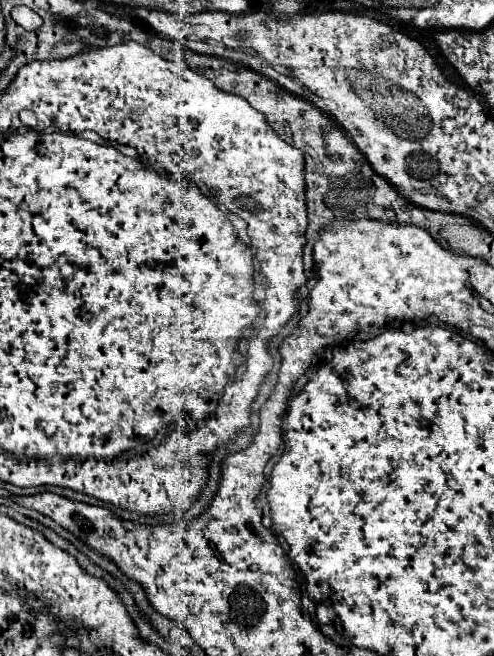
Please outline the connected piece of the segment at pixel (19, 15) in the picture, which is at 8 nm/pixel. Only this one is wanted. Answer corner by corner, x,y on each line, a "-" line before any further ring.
15,6
11,16
25,30
39,30
39,26
43,24
43,20
29,6

